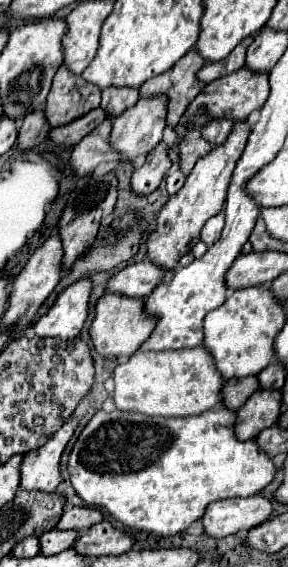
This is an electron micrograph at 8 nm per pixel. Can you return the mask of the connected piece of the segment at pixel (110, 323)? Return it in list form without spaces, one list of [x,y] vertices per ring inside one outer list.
[[[116,292],[104,294],[96,304],[96,318],[90,328],[94,348],[102,356],[130,356],[150,338],[156,320],[156,316],[146,312],[144,298],[130,298]]]

